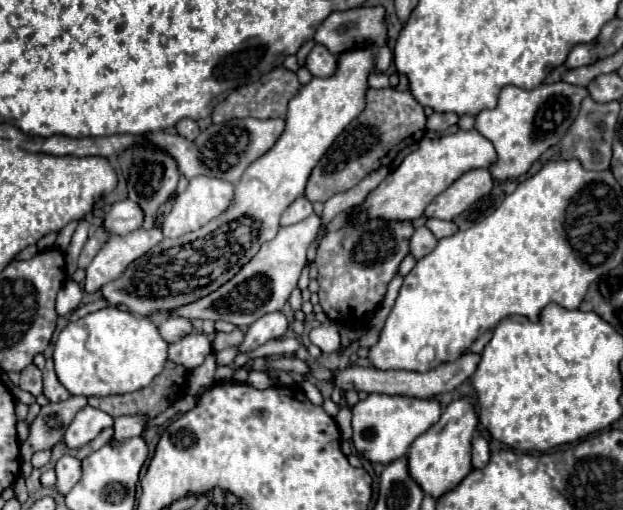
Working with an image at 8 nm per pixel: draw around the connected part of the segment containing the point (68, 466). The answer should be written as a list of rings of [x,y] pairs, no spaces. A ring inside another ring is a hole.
[[[65,454],[63,458],[59,458],[55,472],[57,472],[57,484],[55,484],[57,490],[61,494],[67,494],[81,478],[81,460],[71,454]]]

